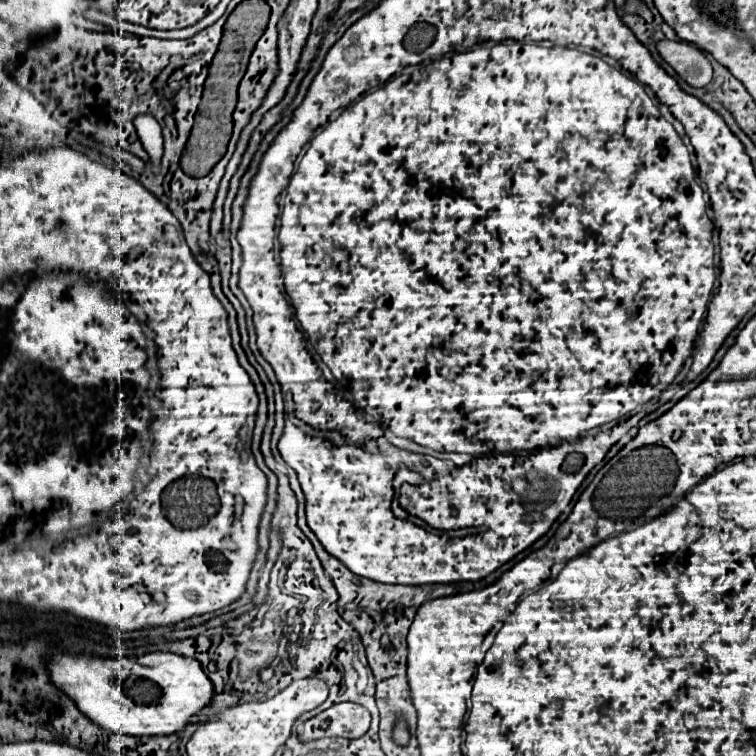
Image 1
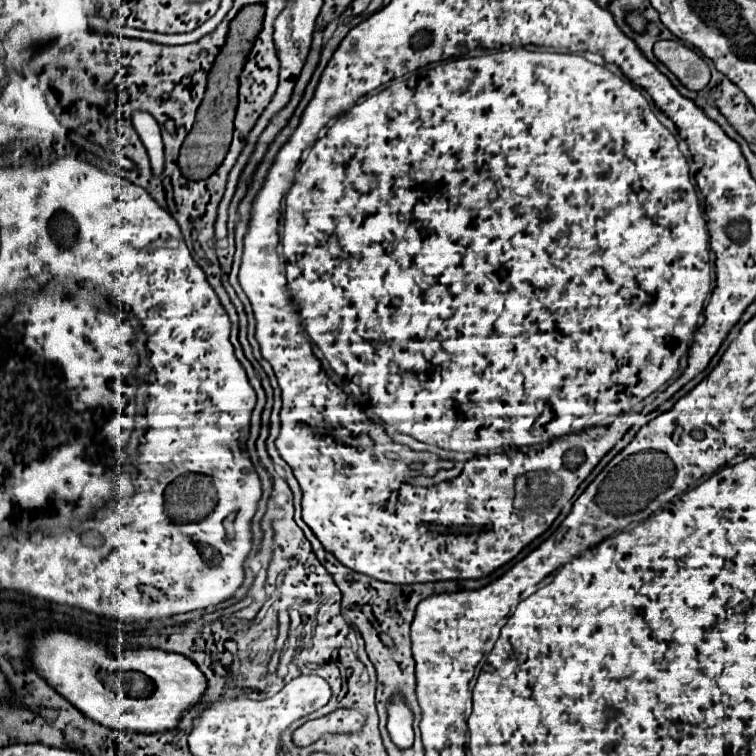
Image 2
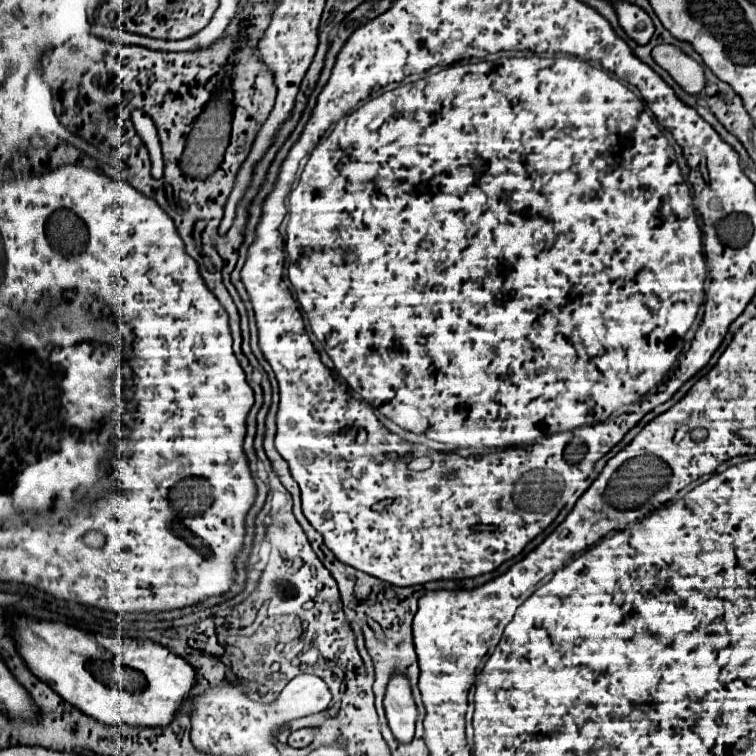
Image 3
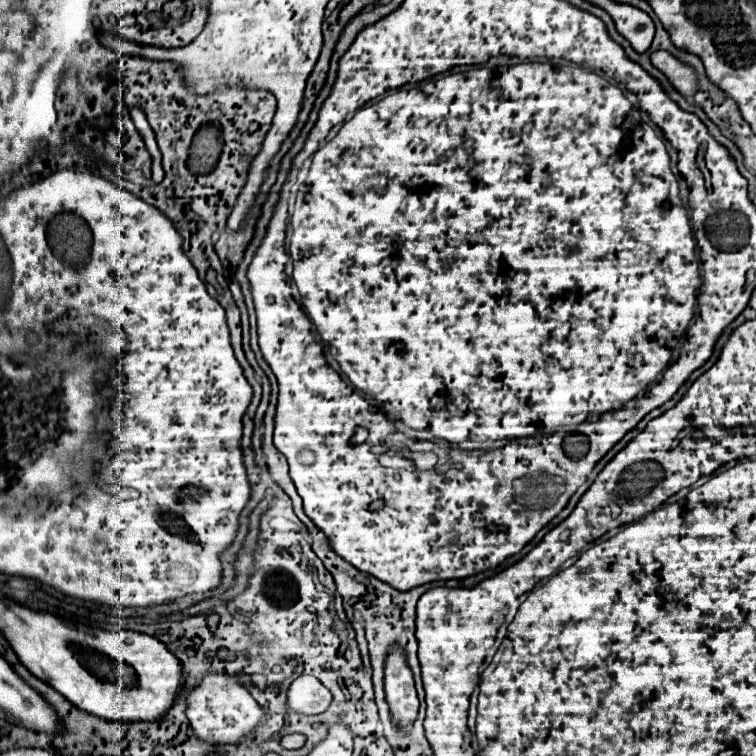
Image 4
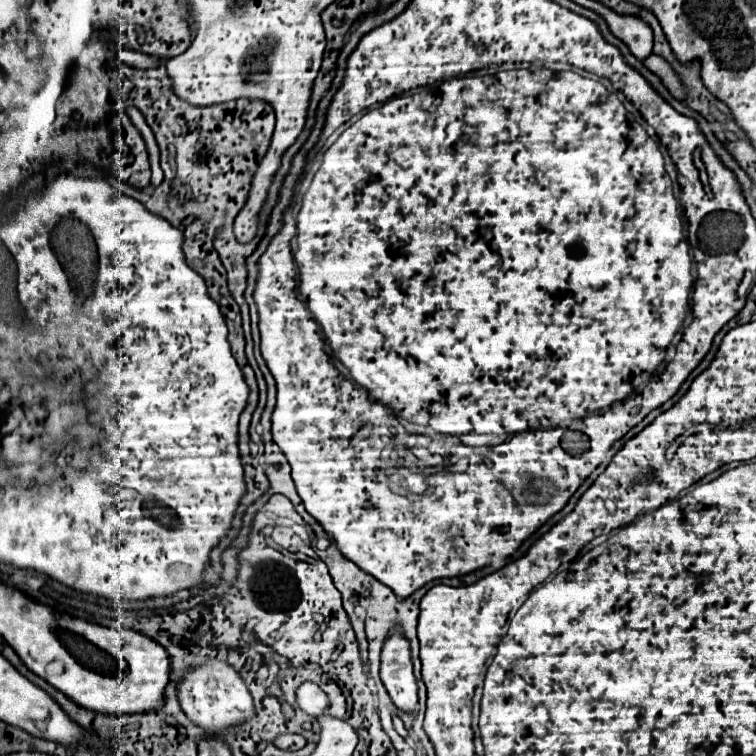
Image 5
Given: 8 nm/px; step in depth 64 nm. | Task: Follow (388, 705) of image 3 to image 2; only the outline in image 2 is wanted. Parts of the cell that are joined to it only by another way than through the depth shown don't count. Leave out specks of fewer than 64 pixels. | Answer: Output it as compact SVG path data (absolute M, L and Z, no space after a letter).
M394 698L388 710L388 732L398 748L410 748L414 742L412 712L400 698Z

